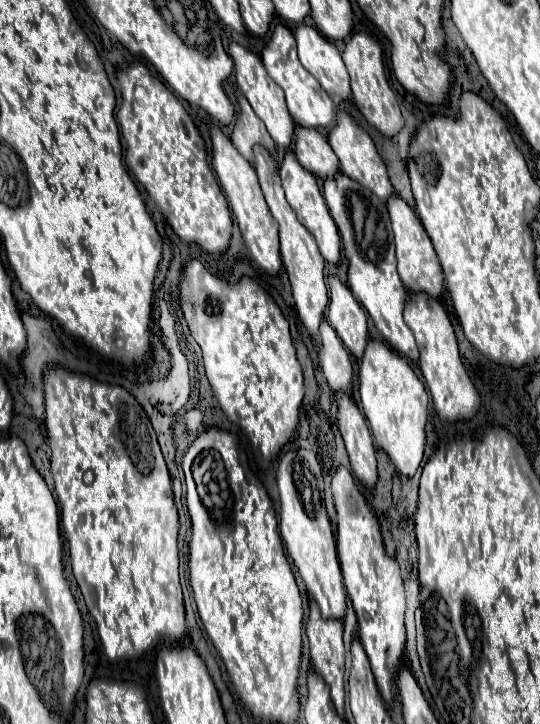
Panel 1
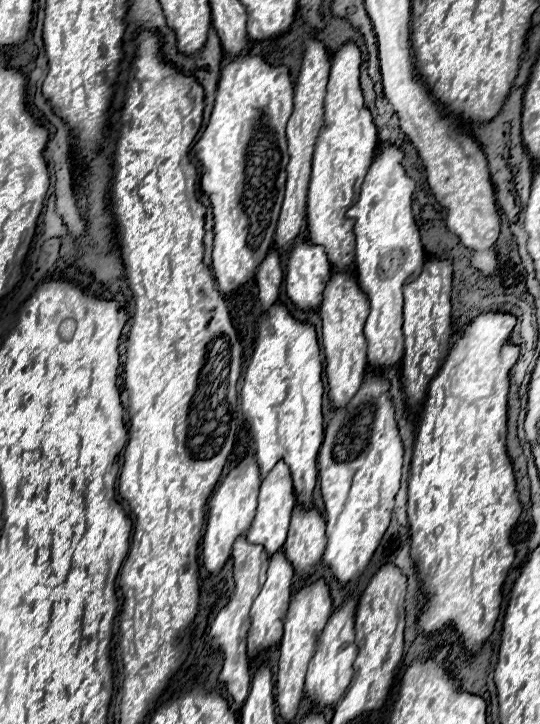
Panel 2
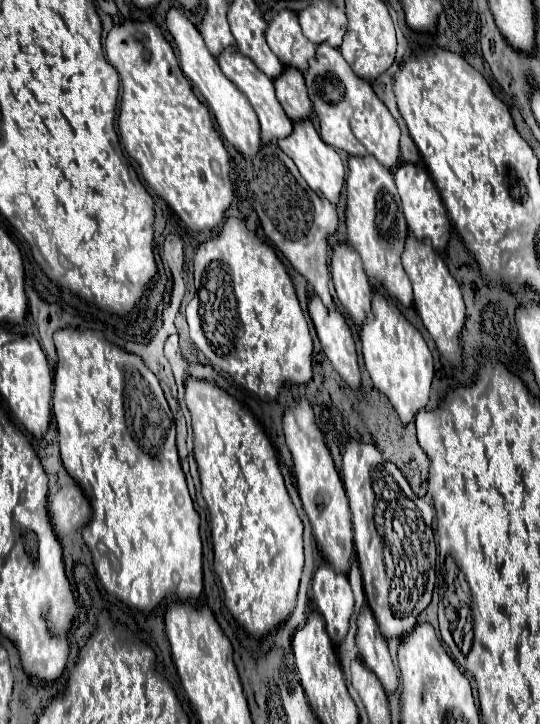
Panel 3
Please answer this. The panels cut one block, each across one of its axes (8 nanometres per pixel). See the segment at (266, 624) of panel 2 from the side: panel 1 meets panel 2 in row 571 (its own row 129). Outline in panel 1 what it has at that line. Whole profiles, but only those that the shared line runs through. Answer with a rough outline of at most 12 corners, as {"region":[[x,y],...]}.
{"region":[[230,42],[236,84],[272,140],[288,148],[294,120],[260,56]]}

